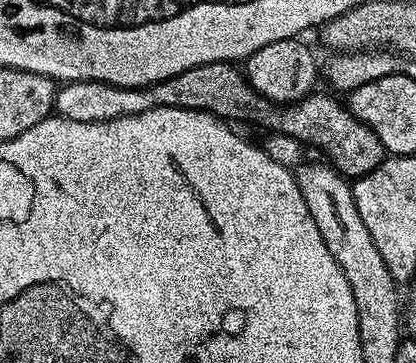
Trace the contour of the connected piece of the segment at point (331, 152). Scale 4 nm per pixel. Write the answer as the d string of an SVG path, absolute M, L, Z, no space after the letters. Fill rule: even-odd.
M208 62L195 68L187 68L187 72L179 72L179 76L159 80L150 86L116 86L91 81L66 82L58 89L53 109L67 120L84 122L106 122L123 116L139 116L141 112L151 112L155 108L202 110L233 124L254 122L257 126L266 126L266 131L291 136L306 147L314 146L315 149L322 150L333 169L346 178L362 178L385 161L386 148L379 136L375 136L375 132L371 132L367 124L360 122L349 111L348 105L341 103L340 106L332 98L334 95L329 94L314 92L306 98L300 98L298 102L288 104L269 102L246 82L244 73L236 65Z

